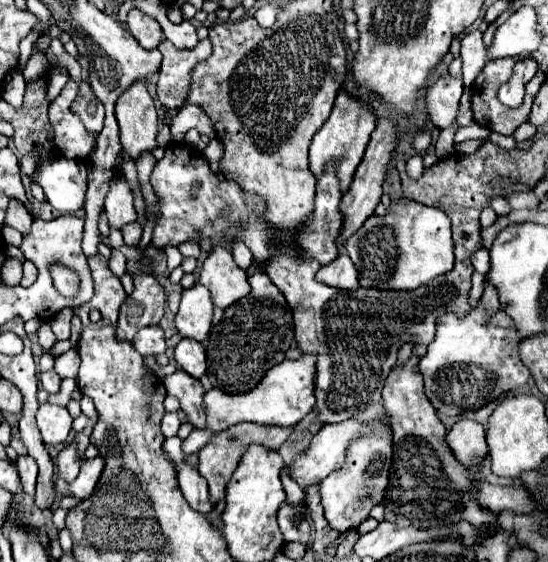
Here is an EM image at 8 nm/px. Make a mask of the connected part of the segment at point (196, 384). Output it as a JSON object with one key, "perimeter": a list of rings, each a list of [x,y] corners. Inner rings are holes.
{"perimeter":[[[177,370],[171,376],[165,376],[163,382],[165,382],[167,394],[171,394],[179,400],[181,410],[187,414],[187,422],[193,428],[209,432],[207,422],[205,422],[205,410],[203,410],[205,388],[201,386],[201,382],[197,378],[191,378],[183,370]]]}

